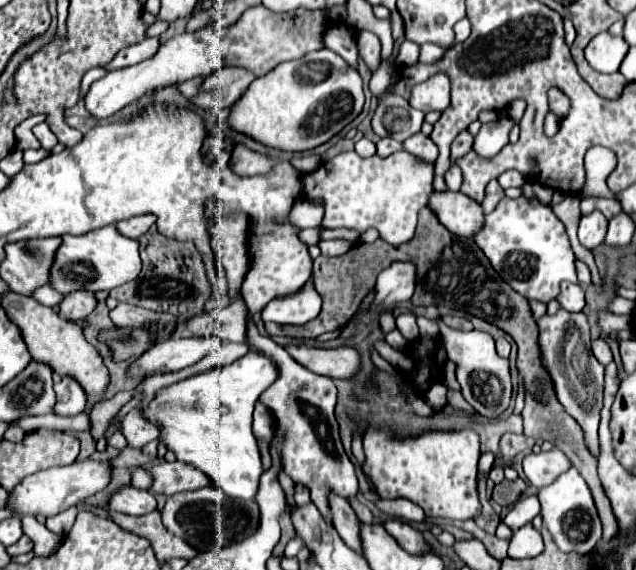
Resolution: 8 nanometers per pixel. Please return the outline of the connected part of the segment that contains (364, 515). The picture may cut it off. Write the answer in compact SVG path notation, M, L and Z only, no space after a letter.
M354 499L350 503L352 503L352 507L354 507L354 511L356 511L356 515L358 515L358 519L362 523L366 523L366 525L372 525L374 523L374 517L372 517L372 513L370 513L370 509L366 505L362 505L358 499Z

